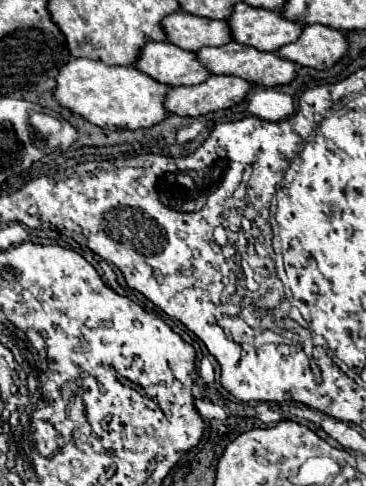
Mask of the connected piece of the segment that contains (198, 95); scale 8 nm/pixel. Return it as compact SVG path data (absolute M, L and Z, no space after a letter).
M210 76L198 86L170 88L164 106L170 114L202 116L242 102L250 88L252 84L238 76Z

